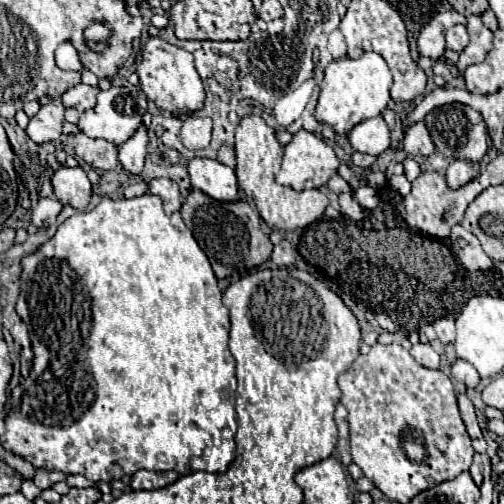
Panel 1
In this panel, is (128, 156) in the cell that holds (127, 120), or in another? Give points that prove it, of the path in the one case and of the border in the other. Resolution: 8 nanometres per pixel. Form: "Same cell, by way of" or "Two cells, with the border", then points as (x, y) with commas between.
Two cells, with the border (118, 148), (119, 145), (125, 143), (127, 139), (130, 139), (131, 135), (134, 135), (135, 131), (137, 131), (137, 129), (142, 124)

